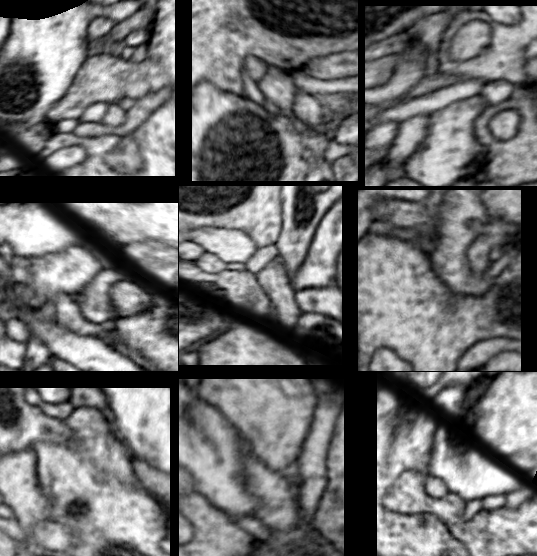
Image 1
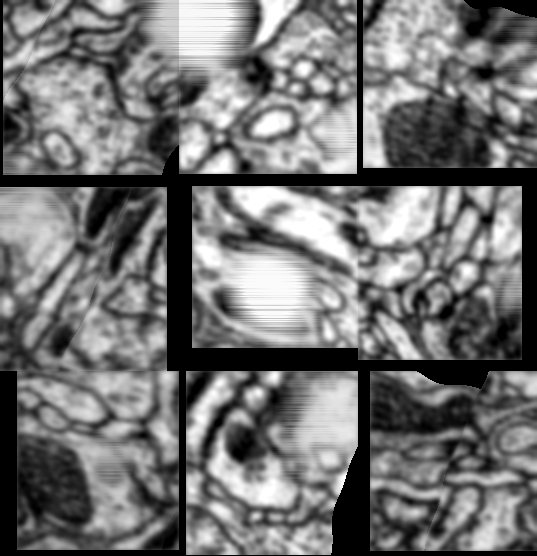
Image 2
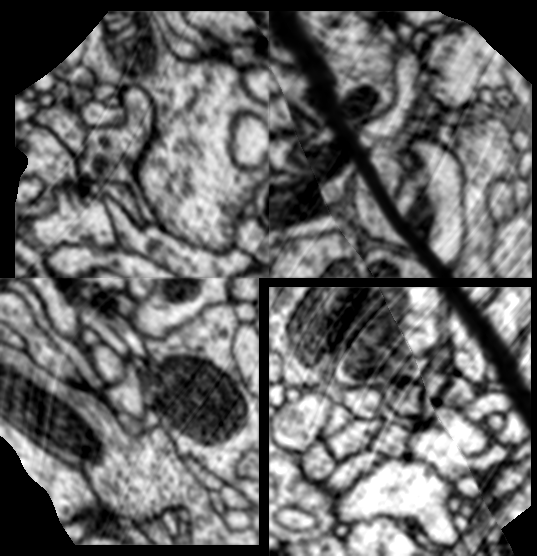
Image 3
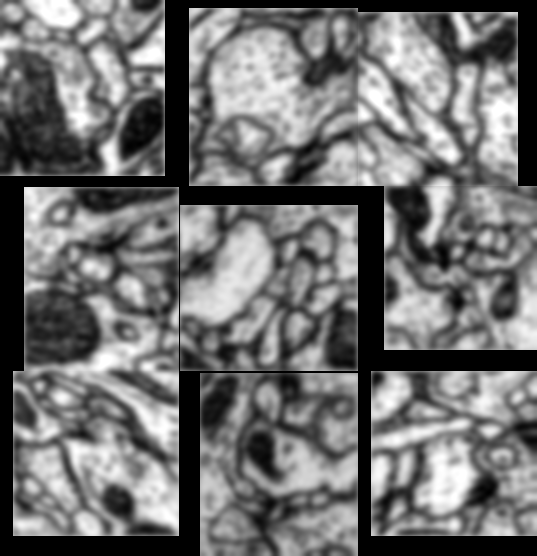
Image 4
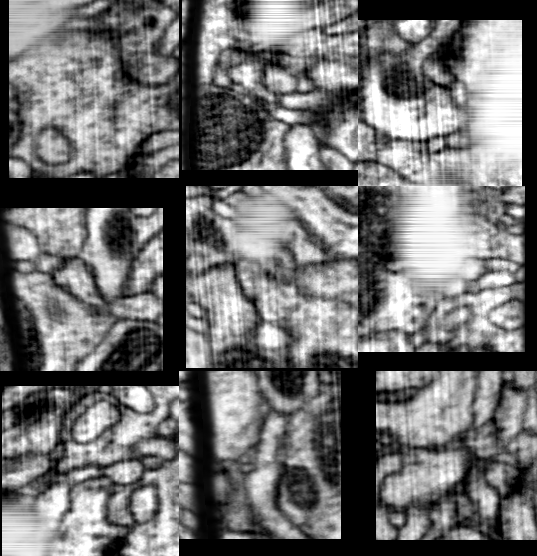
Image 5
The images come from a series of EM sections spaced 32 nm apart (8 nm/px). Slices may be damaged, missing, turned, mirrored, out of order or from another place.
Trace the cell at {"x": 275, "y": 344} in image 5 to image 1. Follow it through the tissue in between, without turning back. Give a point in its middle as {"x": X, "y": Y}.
{"x": 50, "y": 534}

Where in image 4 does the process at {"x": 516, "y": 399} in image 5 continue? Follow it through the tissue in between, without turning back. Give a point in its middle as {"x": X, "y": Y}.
{"x": 301, "y": 284}

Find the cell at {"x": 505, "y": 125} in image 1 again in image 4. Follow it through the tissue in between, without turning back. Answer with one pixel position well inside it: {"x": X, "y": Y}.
{"x": 505, "y": 457}

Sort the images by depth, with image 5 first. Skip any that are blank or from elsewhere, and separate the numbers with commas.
5, 3, 2, 1, 4

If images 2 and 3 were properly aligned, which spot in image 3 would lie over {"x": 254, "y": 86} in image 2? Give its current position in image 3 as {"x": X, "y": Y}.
{"x": 291, "y": 555}

